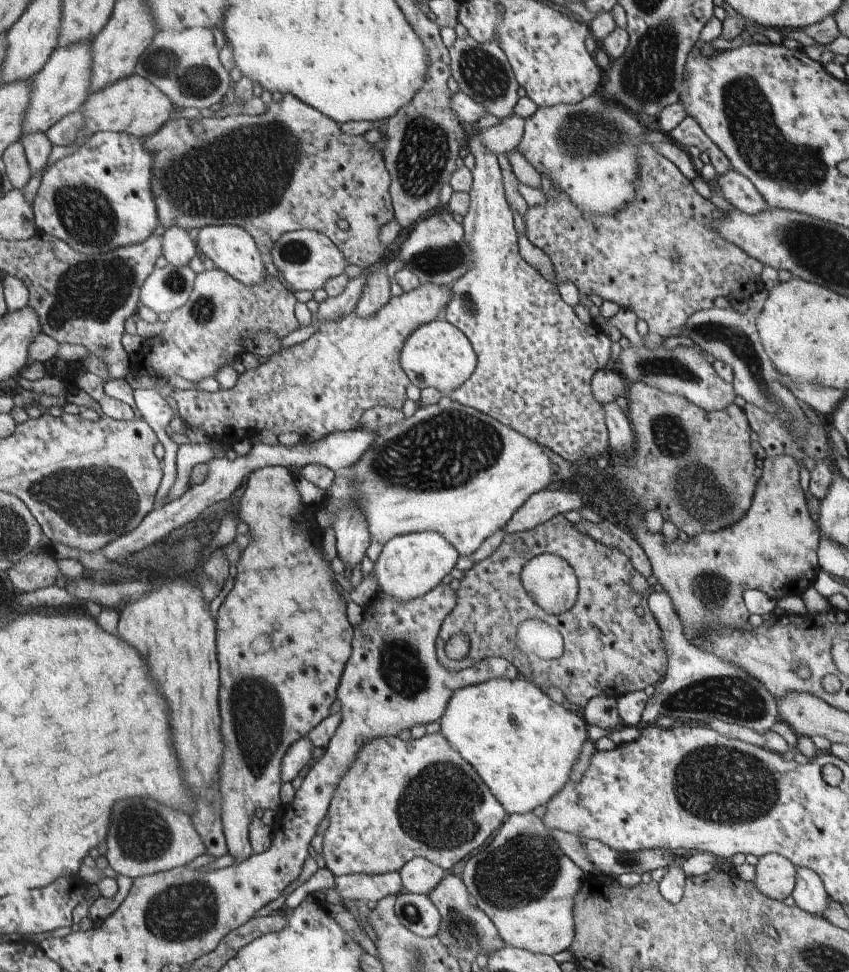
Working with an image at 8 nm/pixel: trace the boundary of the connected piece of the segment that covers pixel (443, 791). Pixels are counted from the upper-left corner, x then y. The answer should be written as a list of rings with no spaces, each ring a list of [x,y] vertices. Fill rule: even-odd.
[[[439,731],[435,734],[426,734],[423,738],[411,738],[403,741],[398,736],[386,736],[386,738],[374,738],[371,742],[366,742],[364,749],[357,755],[357,761],[350,766],[349,773],[341,779],[340,785],[333,797],[333,805],[330,806],[329,814],[326,814],[330,824],[328,830],[323,835],[322,854],[326,860],[326,867],[332,872],[334,877],[348,874],[387,874],[399,872],[409,861],[414,858],[432,862],[435,866],[440,866],[444,871],[450,870],[456,862],[466,858],[470,852],[478,850],[494,830],[500,828],[500,824],[506,818],[506,810],[498,804],[498,800],[492,796],[488,786],[482,782],[478,776],[477,768],[472,763],[465,760],[458,752],[457,748]]]

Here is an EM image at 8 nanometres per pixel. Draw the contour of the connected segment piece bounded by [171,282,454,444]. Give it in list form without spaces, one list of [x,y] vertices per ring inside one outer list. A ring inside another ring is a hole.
[[[426,282],[418,286],[416,290],[412,292],[406,292],[400,297],[395,297],[390,300],[385,306],[382,306],[381,310],[378,310],[377,314],[374,314],[372,318],[362,318],[361,315],[355,314],[354,311],[344,318],[339,320],[322,320],[318,322],[318,332],[314,332],[311,336],[300,344],[292,346],[292,348],[281,348],[281,350],[268,358],[266,362],[262,362],[259,366],[256,366],[253,370],[246,371],[245,374],[240,375],[238,382],[234,388],[226,390],[216,390],[216,392],[205,392],[204,390],[179,390],[176,389],[172,392],[171,397],[176,401],[176,408],[180,412],[180,417],[184,420],[185,424],[189,428],[200,428],[204,430],[208,437],[215,442],[231,443],[234,444],[239,440],[250,438],[254,434],[259,434],[262,430],[272,430],[276,435],[279,433],[294,433],[298,434],[302,439],[309,442],[321,441],[322,438],[328,437],[331,433],[338,433],[339,431],[352,431],[358,429],[360,426],[360,418],[365,410],[374,408],[376,406],[391,407],[394,410],[402,410],[402,402],[406,400],[406,386],[412,383],[412,380],[408,380],[409,376],[402,370],[401,366],[401,351],[405,347],[405,342],[413,335],[413,333],[422,325],[430,323],[436,320],[439,312],[442,309],[446,310],[446,306],[453,300],[454,292],[452,291],[452,285],[448,284],[432,284],[432,282]]]

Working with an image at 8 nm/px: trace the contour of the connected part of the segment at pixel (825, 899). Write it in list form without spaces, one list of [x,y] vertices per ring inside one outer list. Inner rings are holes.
[[[797,868],[792,897],[796,901],[796,906],[808,914],[823,915],[826,908],[830,908],[833,903],[818,874],[808,868]]]

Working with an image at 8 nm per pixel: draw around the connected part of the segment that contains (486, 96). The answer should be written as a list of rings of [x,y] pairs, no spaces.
[[[470,36],[456,38],[456,42],[449,48],[449,55],[452,56],[453,77],[460,85],[460,91],[480,102],[488,115],[500,119],[513,115],[514,106],[519,100],[519,84],[504,52],[496,42],[479,44]]]

